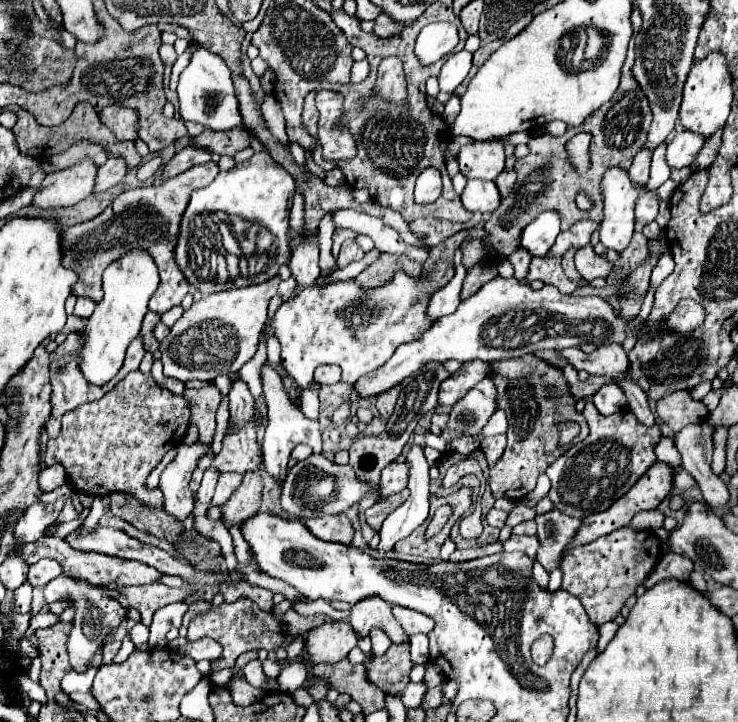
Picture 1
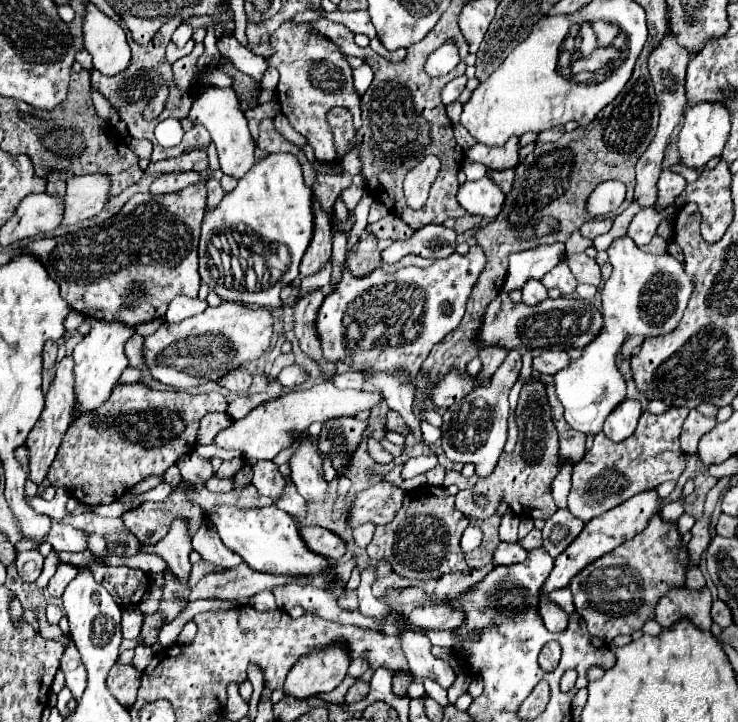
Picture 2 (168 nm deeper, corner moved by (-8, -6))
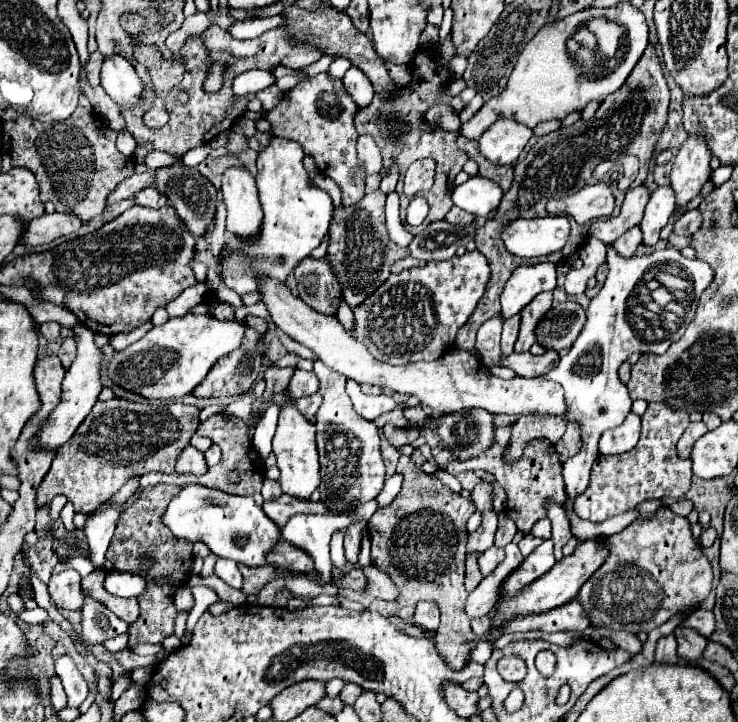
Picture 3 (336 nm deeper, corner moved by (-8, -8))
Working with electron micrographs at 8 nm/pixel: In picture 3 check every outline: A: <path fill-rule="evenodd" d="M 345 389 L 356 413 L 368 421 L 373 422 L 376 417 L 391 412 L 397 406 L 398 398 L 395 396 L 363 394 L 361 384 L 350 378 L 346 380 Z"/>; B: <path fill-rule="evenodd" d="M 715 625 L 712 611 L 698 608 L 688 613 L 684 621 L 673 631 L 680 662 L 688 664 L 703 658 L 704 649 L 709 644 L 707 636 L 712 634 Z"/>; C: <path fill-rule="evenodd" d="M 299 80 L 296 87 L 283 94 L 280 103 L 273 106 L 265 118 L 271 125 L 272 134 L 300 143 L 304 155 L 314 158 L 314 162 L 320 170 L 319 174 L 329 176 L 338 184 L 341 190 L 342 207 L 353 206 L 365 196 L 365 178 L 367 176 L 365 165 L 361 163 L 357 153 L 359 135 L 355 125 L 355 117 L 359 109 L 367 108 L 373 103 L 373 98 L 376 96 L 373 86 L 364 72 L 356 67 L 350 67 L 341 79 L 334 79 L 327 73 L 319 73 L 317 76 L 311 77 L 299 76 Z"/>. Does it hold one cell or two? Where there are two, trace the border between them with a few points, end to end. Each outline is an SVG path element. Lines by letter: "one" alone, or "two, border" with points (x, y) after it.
A: one
B: two, border (679, 627), (691, 627), (706, 637)
C: two, border (341, 79), (340, 82), (344, 90), (359, 108)

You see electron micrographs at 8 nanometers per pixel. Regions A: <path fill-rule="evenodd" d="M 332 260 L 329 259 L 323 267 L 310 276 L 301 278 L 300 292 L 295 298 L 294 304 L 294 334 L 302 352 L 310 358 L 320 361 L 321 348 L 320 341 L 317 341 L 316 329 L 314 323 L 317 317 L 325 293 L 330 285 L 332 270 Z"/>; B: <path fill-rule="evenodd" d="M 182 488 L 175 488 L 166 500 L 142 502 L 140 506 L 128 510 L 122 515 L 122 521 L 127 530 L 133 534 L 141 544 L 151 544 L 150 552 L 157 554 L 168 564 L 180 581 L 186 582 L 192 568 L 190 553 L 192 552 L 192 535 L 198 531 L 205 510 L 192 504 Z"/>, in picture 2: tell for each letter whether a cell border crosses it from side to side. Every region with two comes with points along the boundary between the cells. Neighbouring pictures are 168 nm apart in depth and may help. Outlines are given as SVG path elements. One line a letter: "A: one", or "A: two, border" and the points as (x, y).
A: two, border (324, 290), (318, 287), (297, 296)
B: two, border (191, 536), (186, 520), (181, 515), (177, 515), (163, 536), (153, 544)

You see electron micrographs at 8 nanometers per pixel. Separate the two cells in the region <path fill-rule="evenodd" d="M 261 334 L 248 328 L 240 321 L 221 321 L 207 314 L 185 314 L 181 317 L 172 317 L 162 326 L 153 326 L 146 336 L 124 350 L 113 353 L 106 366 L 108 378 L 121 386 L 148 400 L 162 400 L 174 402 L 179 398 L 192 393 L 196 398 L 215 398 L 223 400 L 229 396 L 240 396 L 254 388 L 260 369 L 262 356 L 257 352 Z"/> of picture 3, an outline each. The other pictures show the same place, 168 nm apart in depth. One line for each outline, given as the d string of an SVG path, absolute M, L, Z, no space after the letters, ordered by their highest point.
M207 314L172 317L162 326L153 326L134 344L113 353L106 366L108 378L148 400L177 401L194 391L218 359L240 347L244 329L240 321L216 320Z
M245 325L240 347L235 348L234 351L218 359L218 361L213 364L210 372L206 375L206 378L204 378L191 393L196 396L196 398L215 398L223 400L229 396L238 397L248 392L250 388L254 388L253 386L263 366L262 356L260 356L256 349L258 348L258 342L260 342L261 338L260 333Z

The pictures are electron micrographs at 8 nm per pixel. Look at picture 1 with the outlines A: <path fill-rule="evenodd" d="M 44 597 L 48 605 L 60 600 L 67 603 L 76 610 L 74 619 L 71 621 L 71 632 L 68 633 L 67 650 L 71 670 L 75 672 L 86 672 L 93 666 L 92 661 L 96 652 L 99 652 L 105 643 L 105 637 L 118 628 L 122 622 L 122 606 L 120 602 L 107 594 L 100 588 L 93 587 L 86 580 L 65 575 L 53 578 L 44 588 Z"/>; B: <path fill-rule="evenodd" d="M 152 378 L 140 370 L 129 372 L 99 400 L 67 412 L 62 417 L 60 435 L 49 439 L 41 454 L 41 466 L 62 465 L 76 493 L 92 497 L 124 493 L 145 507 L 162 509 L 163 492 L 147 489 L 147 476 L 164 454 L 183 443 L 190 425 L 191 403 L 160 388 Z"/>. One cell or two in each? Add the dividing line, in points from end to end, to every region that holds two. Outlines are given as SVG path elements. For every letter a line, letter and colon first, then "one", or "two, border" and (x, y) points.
A: one
B: one

